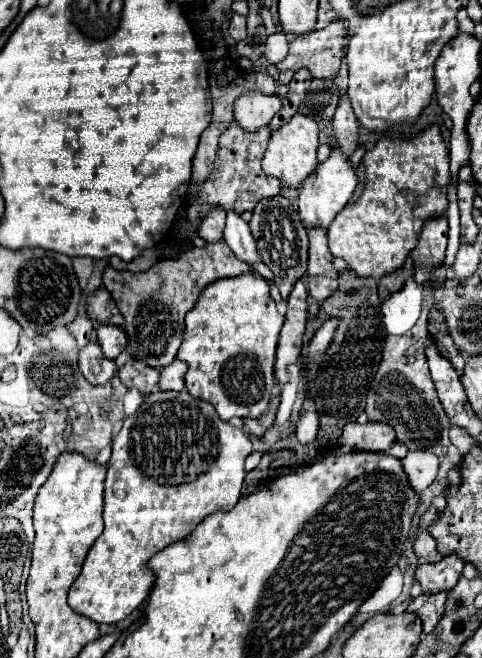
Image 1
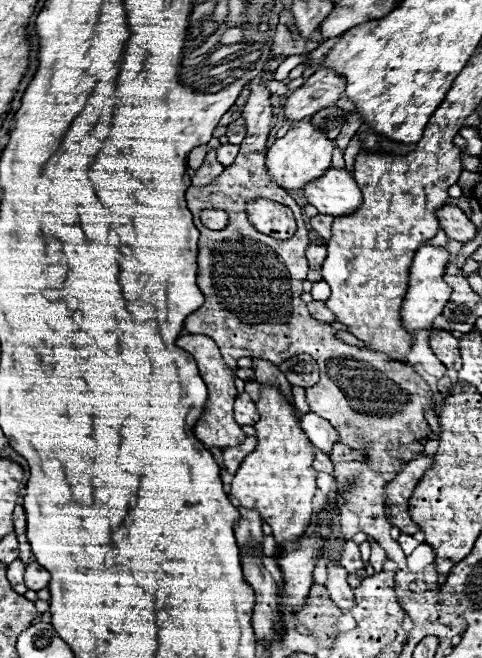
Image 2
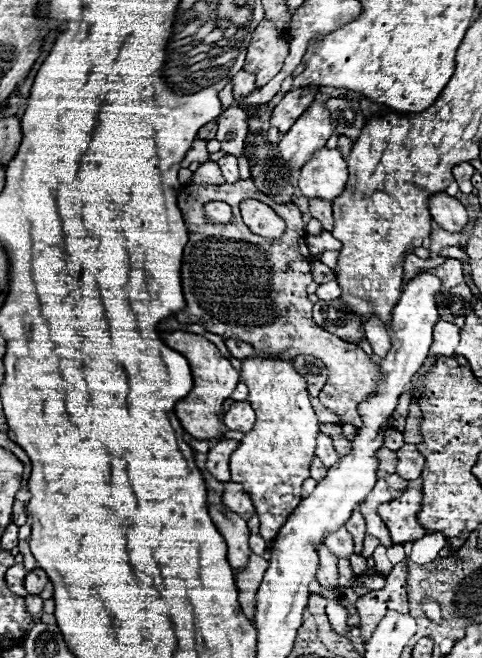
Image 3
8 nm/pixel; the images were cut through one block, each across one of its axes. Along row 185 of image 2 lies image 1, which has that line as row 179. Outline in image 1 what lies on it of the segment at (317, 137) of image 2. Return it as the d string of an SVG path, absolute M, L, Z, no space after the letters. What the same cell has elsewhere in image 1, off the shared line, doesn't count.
M294 114L280 130L270 134L268 150L262 158L262 170L268 176L278 178L286 188L300 188L304 180L312 176L312 172L316 172L318 166L316 150L318 150L318 124L310 116Z

